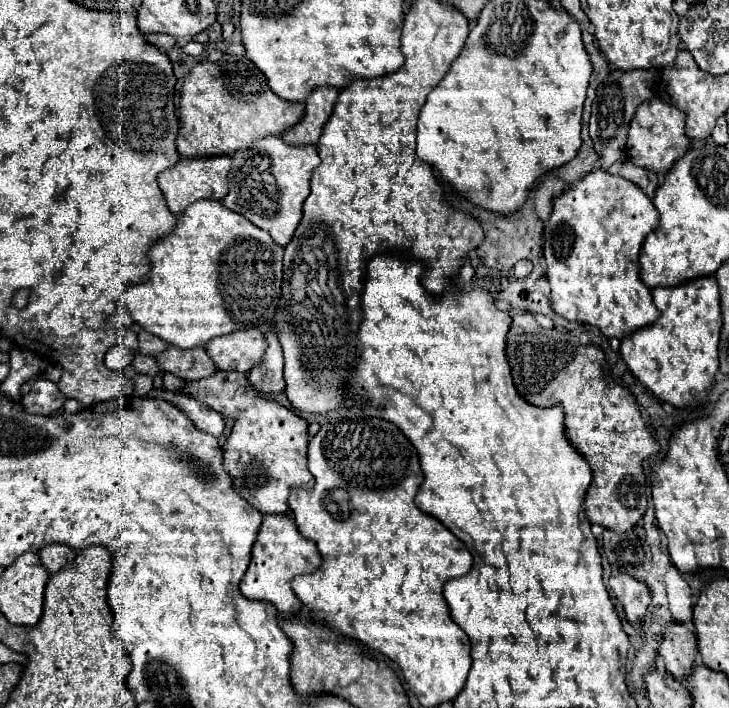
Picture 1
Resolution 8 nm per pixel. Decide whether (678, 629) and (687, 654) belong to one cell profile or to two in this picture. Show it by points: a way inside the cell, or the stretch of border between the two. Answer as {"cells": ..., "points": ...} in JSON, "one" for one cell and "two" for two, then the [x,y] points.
{"cells":"one","points":[[690,641]]}

